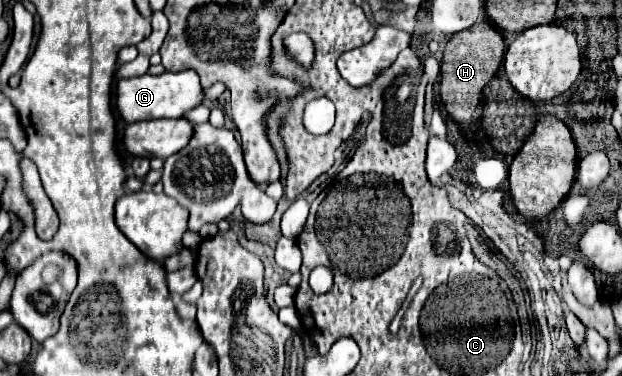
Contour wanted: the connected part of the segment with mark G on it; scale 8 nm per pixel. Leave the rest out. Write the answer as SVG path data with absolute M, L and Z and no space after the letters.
M185 69L179 73L165 71L163 75L141 75L133 79L117 81L117 111L119 117L127 123L159 119L159 117L181 117L187 111L195 109L205 101L205 93L201 81L193 69Z

